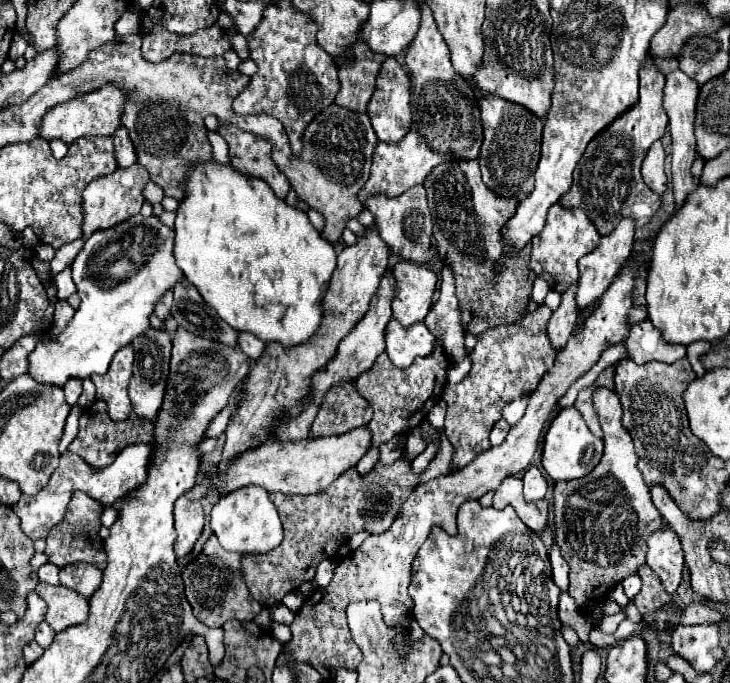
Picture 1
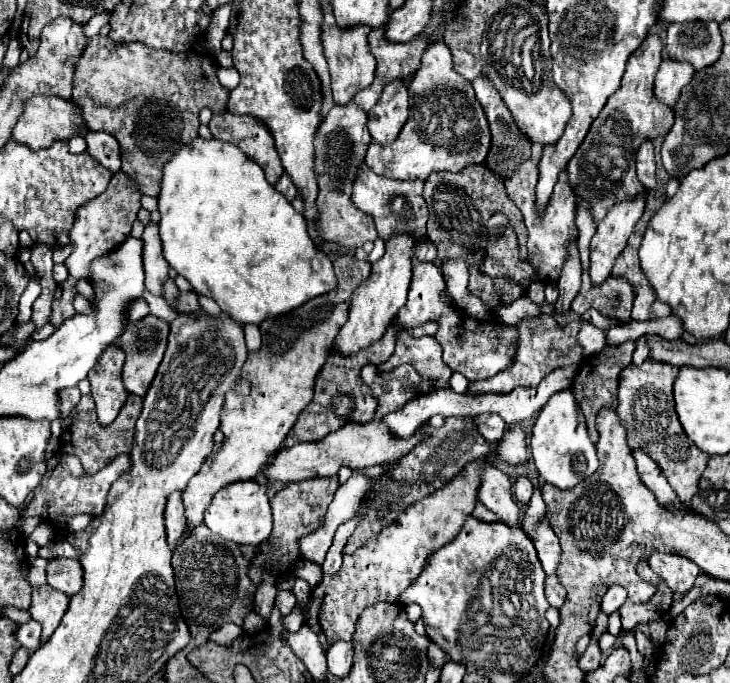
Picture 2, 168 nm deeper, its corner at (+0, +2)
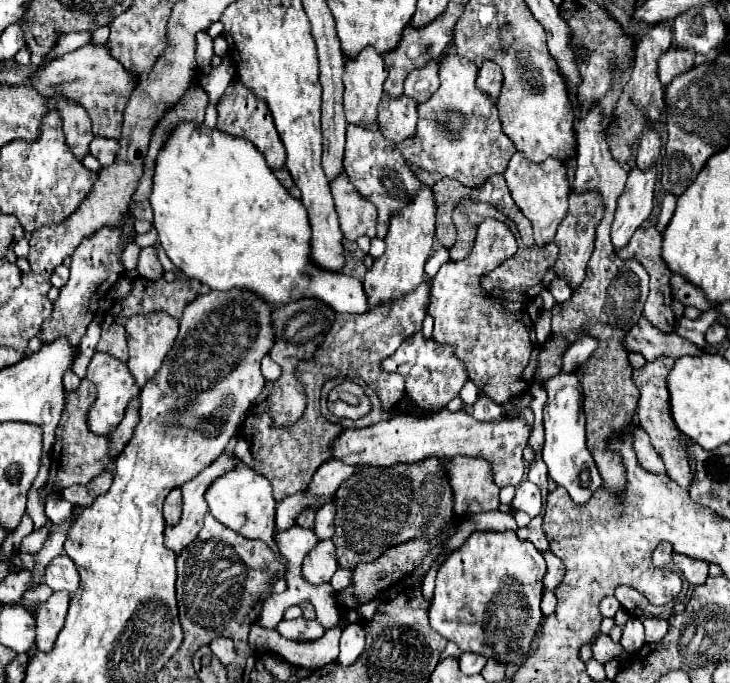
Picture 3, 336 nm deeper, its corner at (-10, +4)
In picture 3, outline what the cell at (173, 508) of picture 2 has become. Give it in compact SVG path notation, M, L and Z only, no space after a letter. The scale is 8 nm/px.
M173 488L169 492L169 496L165 498L165 508L163 508L163 516L165 522L177 522L179 520L179 510L181 510L181 488Z

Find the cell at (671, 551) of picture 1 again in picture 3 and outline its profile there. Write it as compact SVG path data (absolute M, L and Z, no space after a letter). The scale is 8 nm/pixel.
M673 554L673 562L679 566L679 570L689 580L691 586L701 586L707 580L707 576L709 576L707 574L707 570L709 570L707 562L699 562L699 560L687 558L683 554Z

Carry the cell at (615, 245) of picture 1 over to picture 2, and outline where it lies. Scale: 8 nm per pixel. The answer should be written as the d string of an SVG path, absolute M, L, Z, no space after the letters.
M637 196L635 200L625 200L625 204L615 204L613 210L609 210L609 216L601 220L597 226L597 232L591 240L591 264L589 264L589 276L593 284L603 284L611 276L611 268L615 260L619 258L621 250L627 246L627 240L637 224L637 220L643 216L645 198Z

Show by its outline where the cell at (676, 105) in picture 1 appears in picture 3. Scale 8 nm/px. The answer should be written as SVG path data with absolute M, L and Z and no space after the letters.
M671 46L667 52L663 52L659 58L659 78L663 86L667 86L667 82L671 82L671 78L679 76L681 72L691 70L693 58L695 58L695 50L687 50L679 46Z

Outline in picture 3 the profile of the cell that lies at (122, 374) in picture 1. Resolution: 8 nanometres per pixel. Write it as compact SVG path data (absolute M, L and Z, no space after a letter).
M99 352L93 354L87 366L85 378L95 384L95 392L97 392L95 402L91 404L91 410L87 412L87 428L97 436L107 436L123 418L123 410L127 408L127 402L139 394L139 388L123 362L111 358L109 354L99 354Z

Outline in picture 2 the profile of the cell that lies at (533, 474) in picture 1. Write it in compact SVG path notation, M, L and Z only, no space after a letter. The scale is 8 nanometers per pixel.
M521 476L515 482L515 498L517 498L517 502L527 504L531 500L531 496L533 496L533 484L531 484L531 480L527 476Z

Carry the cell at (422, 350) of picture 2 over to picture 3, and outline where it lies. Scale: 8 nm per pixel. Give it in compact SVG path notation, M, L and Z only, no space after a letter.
M415 332L411 338L403 340L399 350L383 360L383 370L401 374L405 378L405 394L417 404L417 408L429 414L445 408L449 400L459 396L463 384L467 382L467 368L455 356L455 350L451 346L423 338L421 332Z

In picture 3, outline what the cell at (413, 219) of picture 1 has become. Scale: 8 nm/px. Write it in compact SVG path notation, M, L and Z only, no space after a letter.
M349 124L347 126L347 142L345 142L345 156L343 156L343 170L349 176L351 184L371 200L379 210L379 224L377 224L377 238L387 236L387 216L395 210L403 208L411 198L417 194L421 182L405 164L401 152L389 142L379 130L363 130L361 126Z

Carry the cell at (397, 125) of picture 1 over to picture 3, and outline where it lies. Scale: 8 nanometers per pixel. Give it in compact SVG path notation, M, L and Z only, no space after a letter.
M383 96L379 102L379 130L385 138L399 144L415 136L417 126L417 102L409 96Z

